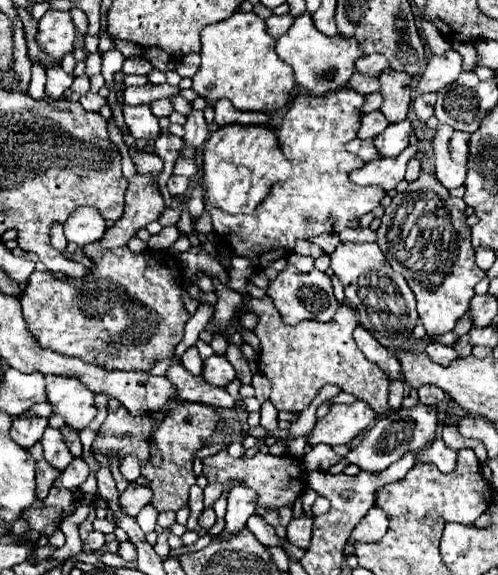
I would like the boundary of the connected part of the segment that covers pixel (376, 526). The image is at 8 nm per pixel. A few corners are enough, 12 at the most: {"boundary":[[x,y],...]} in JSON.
{"boundary":[[373,507],[355,527],[355,541],[375,543],[387,533],[387,515]]}

